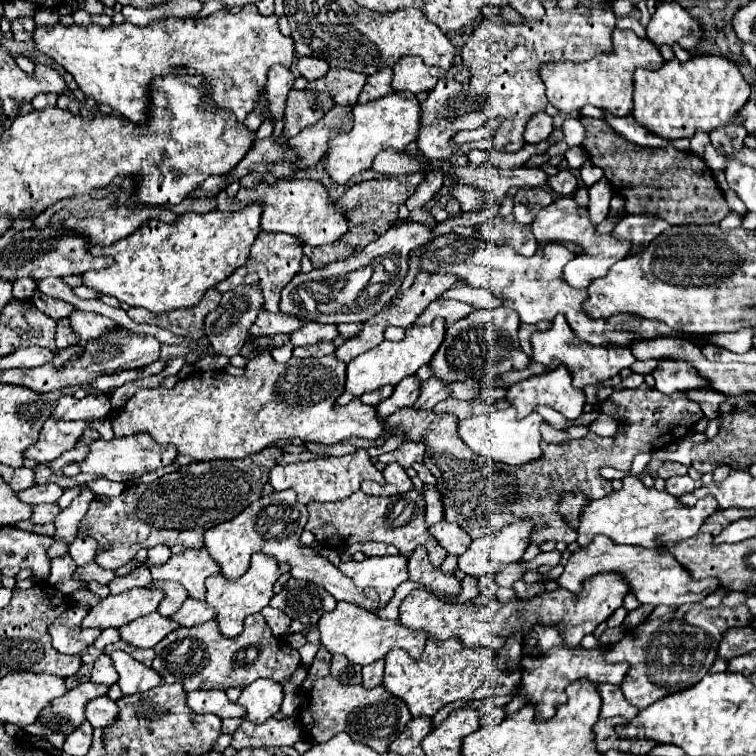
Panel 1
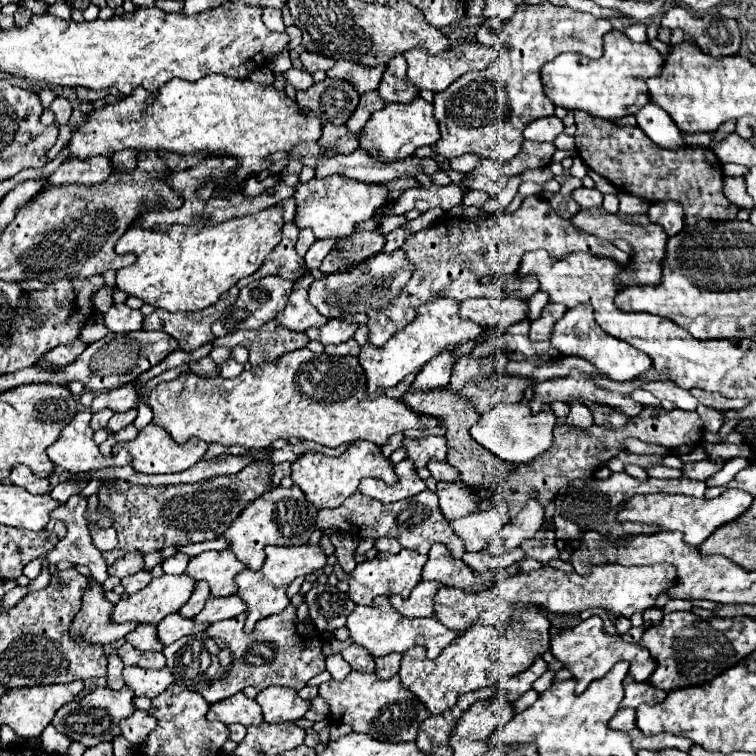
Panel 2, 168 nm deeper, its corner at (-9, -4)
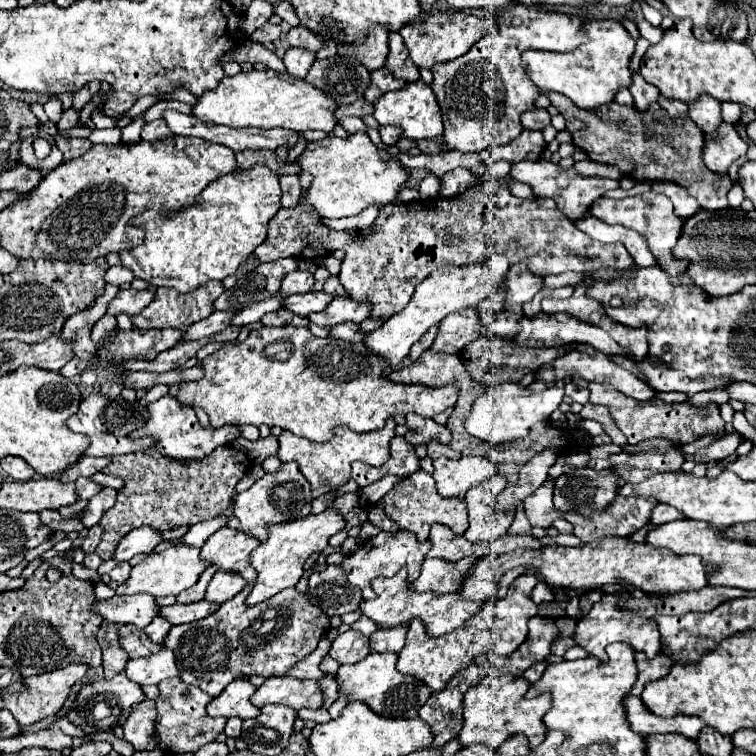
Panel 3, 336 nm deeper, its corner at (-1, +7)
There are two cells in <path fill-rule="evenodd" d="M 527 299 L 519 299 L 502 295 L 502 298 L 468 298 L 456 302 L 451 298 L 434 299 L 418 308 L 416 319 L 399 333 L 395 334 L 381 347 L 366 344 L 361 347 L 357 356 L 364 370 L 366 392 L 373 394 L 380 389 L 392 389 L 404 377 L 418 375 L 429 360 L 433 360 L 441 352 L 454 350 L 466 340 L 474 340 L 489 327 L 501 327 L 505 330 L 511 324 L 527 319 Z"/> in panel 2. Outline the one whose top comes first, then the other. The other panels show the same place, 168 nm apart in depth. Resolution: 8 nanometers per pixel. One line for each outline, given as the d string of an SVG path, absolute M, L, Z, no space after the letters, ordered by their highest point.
M502 295L502 298L468 298L459 302L458 317L475 322L484 329L501 327L505 330L511 324L527 319L527 299Z
M451 298L434 299L418 308L416 319L399 333L395 334L381 347L366 344L361 347L357 356L359 364L364 370L366 392L373 394L380 389L392 389L404 377L410 374L418 375L429 360L433 360L441 352L454 350L466 340L474 340L486 329L470 320L458 317L459 302Z

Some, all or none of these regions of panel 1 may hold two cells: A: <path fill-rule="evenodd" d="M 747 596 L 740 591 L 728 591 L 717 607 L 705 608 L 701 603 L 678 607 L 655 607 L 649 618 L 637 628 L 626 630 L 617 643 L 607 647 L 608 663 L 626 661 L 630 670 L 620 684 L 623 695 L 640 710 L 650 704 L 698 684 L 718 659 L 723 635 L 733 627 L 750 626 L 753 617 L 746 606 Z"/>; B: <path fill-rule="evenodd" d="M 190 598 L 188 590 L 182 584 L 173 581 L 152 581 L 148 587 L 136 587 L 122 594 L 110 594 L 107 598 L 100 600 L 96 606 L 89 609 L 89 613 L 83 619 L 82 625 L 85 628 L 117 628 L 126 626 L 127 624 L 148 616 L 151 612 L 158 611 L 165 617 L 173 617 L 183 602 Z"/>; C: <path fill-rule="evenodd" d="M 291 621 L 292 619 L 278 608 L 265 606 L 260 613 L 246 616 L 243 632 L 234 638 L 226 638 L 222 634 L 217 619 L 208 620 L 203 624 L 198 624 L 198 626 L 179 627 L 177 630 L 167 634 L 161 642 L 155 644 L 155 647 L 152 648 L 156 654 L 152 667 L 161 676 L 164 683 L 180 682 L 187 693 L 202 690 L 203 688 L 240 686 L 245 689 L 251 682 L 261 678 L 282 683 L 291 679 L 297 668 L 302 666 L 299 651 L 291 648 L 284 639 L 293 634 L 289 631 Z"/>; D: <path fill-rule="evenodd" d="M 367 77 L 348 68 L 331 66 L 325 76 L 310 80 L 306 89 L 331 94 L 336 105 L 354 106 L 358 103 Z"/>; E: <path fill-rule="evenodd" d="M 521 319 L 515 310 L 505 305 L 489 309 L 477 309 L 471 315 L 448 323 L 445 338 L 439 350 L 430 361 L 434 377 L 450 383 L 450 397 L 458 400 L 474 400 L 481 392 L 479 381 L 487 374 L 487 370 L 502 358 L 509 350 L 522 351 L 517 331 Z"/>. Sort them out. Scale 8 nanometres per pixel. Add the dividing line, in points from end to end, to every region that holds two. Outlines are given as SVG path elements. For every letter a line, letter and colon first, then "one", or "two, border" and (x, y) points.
A: one
B: two, border (147, 587), (159, 588), (164, 594), (158, 603), (158, 610)
C: two, border (261, 613), (272, 633), (276, 637), (283, 639)
D: one
E: two, border (478, 381), (471, 377), (450, 383)

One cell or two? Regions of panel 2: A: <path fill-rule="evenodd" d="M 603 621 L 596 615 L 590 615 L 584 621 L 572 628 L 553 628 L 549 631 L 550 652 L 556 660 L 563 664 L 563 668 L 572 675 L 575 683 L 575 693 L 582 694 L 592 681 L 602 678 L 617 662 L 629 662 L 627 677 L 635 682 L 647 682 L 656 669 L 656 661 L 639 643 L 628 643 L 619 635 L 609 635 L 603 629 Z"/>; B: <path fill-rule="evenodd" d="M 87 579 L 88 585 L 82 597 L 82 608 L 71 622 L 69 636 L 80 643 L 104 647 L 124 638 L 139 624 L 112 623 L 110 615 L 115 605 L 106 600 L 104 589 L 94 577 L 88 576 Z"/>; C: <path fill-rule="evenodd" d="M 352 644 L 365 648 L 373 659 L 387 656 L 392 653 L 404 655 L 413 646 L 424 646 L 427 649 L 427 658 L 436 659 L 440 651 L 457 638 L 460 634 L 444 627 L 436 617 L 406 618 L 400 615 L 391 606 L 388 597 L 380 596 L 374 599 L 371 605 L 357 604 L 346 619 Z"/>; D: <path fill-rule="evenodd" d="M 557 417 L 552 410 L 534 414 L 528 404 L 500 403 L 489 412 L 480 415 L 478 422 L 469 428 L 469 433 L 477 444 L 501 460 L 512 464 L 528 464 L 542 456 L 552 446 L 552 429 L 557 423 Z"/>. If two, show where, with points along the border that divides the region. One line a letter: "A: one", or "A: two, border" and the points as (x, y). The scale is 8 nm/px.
A: one
B: one
C: one
D: one

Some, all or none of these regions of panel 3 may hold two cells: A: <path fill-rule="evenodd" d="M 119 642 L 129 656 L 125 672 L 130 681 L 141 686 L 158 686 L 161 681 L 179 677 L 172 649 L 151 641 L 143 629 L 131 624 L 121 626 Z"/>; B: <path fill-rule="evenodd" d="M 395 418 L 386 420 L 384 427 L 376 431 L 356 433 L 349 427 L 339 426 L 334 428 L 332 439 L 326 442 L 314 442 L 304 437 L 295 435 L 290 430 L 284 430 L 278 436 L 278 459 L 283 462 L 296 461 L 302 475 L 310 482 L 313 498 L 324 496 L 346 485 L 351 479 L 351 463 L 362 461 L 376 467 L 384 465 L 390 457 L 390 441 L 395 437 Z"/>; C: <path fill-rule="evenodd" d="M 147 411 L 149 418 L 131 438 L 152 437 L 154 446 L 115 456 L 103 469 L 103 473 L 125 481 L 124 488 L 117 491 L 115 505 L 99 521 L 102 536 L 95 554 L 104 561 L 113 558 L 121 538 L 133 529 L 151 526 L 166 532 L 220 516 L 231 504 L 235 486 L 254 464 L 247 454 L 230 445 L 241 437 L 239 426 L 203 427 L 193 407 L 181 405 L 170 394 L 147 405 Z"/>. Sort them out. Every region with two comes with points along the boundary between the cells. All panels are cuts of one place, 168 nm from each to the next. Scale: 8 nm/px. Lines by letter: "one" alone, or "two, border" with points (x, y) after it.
A: two, border (162, 645), (151, 655), (129, 659)
B: one
C: two, border (154, 445), (158, 451), (173, 459), (185, 460), (200, 459), (219, 445), (229, 445)

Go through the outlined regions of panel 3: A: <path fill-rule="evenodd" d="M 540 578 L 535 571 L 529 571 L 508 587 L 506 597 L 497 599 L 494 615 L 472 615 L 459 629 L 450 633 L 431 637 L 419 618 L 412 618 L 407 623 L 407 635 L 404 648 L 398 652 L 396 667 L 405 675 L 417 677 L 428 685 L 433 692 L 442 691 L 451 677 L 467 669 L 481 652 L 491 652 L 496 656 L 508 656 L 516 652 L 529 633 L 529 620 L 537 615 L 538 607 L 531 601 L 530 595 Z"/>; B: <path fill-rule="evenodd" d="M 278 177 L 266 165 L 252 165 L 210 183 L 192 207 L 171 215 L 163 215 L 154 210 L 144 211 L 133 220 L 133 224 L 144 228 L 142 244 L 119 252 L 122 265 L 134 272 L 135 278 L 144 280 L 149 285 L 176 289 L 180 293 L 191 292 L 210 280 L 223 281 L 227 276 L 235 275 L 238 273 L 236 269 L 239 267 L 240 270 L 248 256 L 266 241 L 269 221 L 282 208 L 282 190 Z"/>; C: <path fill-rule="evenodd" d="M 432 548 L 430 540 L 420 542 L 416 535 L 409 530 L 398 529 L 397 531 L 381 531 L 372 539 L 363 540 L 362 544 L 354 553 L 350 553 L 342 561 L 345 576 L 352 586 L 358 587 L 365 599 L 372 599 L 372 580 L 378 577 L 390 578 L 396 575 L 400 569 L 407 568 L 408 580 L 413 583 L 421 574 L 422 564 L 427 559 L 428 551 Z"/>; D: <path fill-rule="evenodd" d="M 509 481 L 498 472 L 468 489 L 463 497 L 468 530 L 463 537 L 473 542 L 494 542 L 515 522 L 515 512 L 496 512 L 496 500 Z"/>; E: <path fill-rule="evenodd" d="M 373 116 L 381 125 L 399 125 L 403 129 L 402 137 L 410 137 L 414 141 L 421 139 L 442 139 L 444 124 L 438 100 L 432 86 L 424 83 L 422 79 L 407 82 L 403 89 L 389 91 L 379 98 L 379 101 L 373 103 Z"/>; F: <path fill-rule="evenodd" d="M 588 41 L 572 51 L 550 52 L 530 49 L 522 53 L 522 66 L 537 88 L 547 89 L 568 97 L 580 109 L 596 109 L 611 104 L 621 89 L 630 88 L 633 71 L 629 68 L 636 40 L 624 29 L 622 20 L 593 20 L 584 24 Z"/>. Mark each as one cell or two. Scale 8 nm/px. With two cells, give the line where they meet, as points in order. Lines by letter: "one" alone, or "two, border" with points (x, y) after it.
A: one
B: one
C: one
D: one
E: one
F: one

